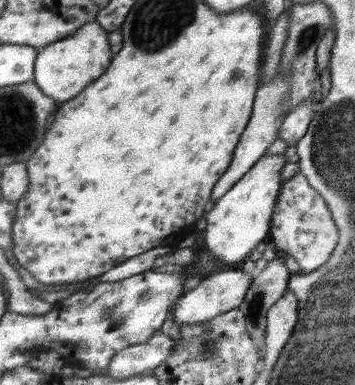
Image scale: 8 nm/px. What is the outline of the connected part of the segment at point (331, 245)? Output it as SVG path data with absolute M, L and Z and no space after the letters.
M301 173L282 183L281 194L275 207L271 238L281 255L293 256L301 267L300 272L315 272L329 260L339 243L339 232L333 214L322 194Z

